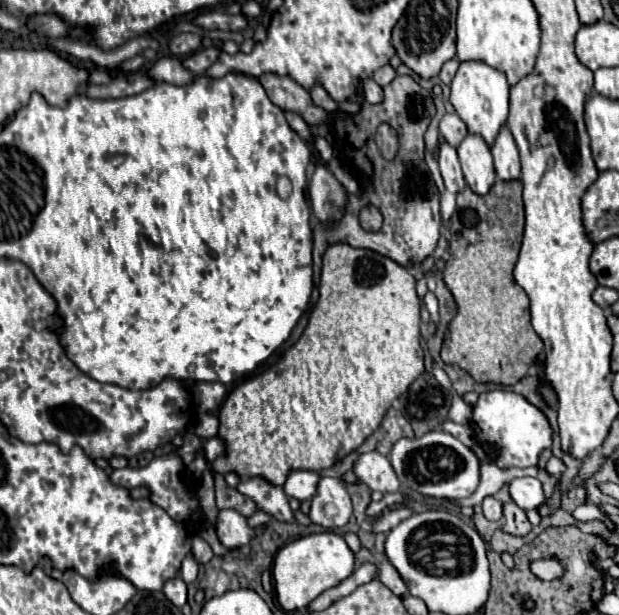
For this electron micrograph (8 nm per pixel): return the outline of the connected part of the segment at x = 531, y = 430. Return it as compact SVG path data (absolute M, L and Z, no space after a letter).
M495 389L479 395L479 401L473 407L471 429L481 445L495 449L497 467L501 469L533 467L539 459L539 453L551 447L551 427L545 415L525 397L507 389Z

